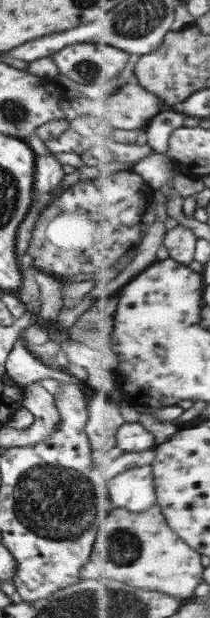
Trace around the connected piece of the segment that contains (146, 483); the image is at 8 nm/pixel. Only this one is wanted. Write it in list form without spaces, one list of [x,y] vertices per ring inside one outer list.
[[[145,465],[112,476],[110,492],[117,508],[145,513],[159,503],[154,465]]]

